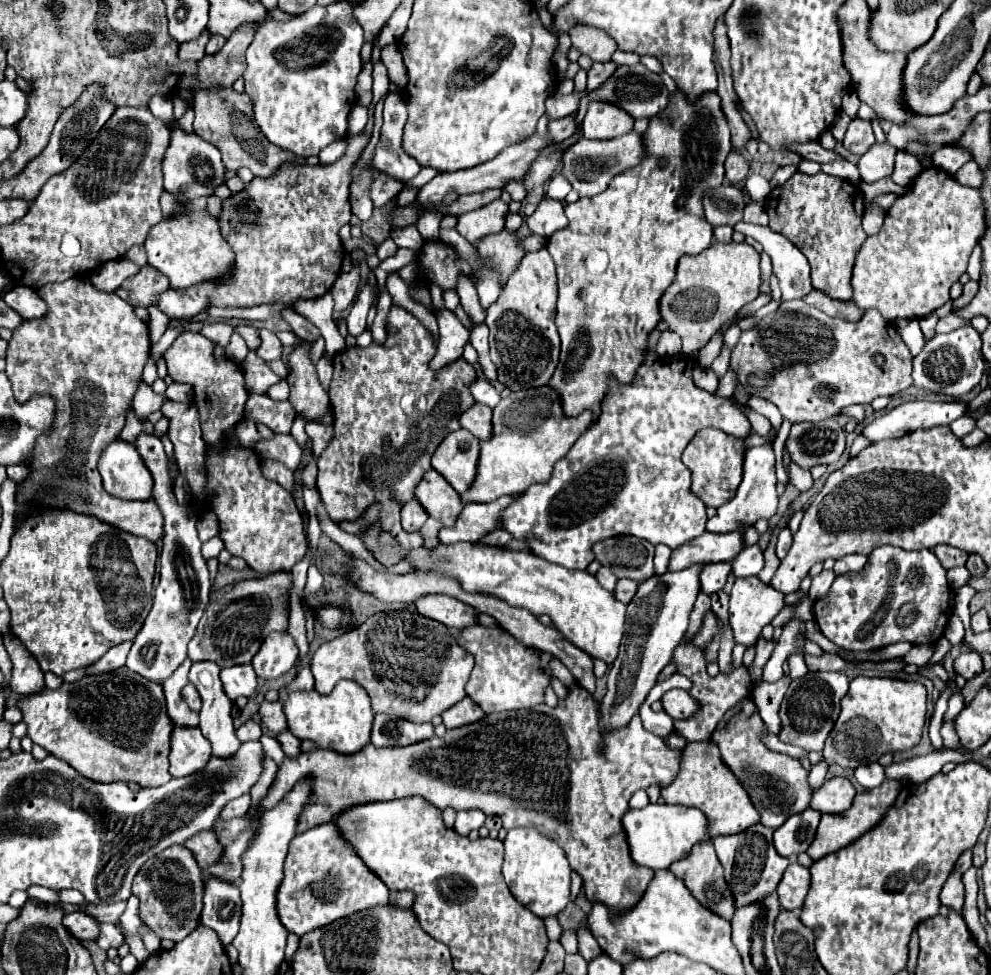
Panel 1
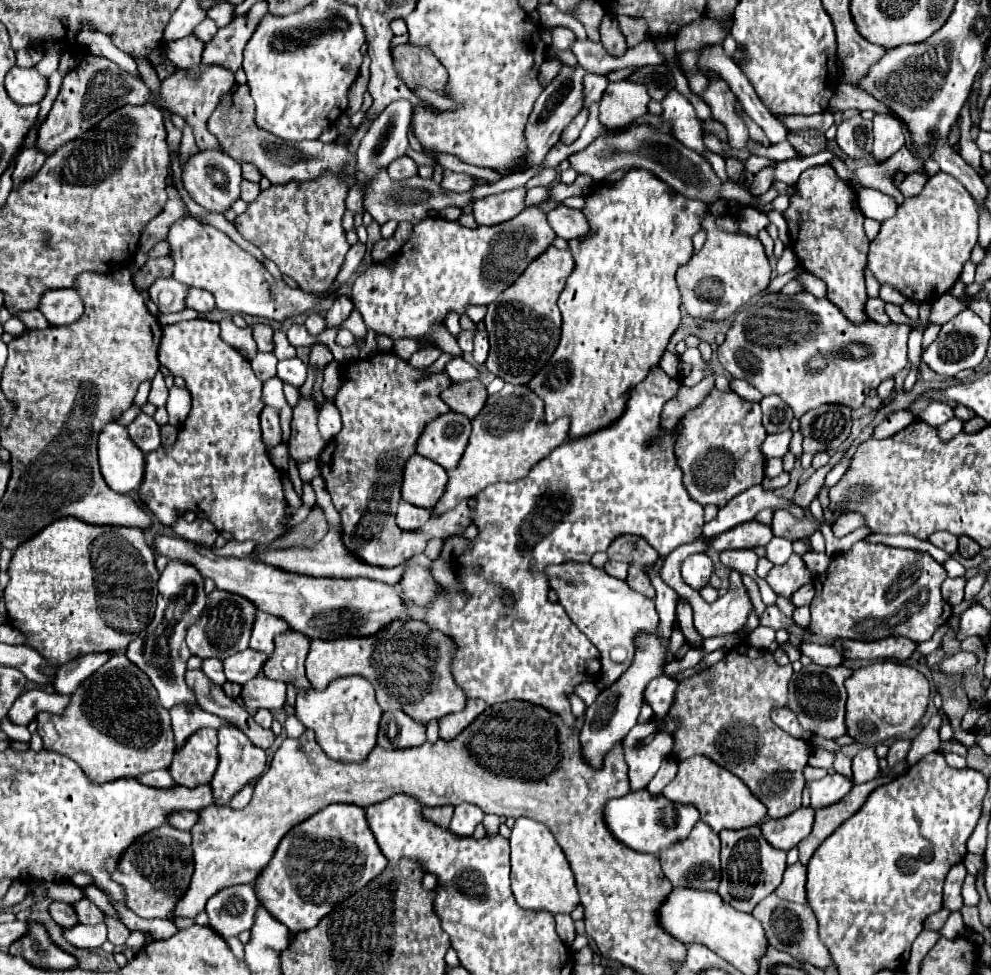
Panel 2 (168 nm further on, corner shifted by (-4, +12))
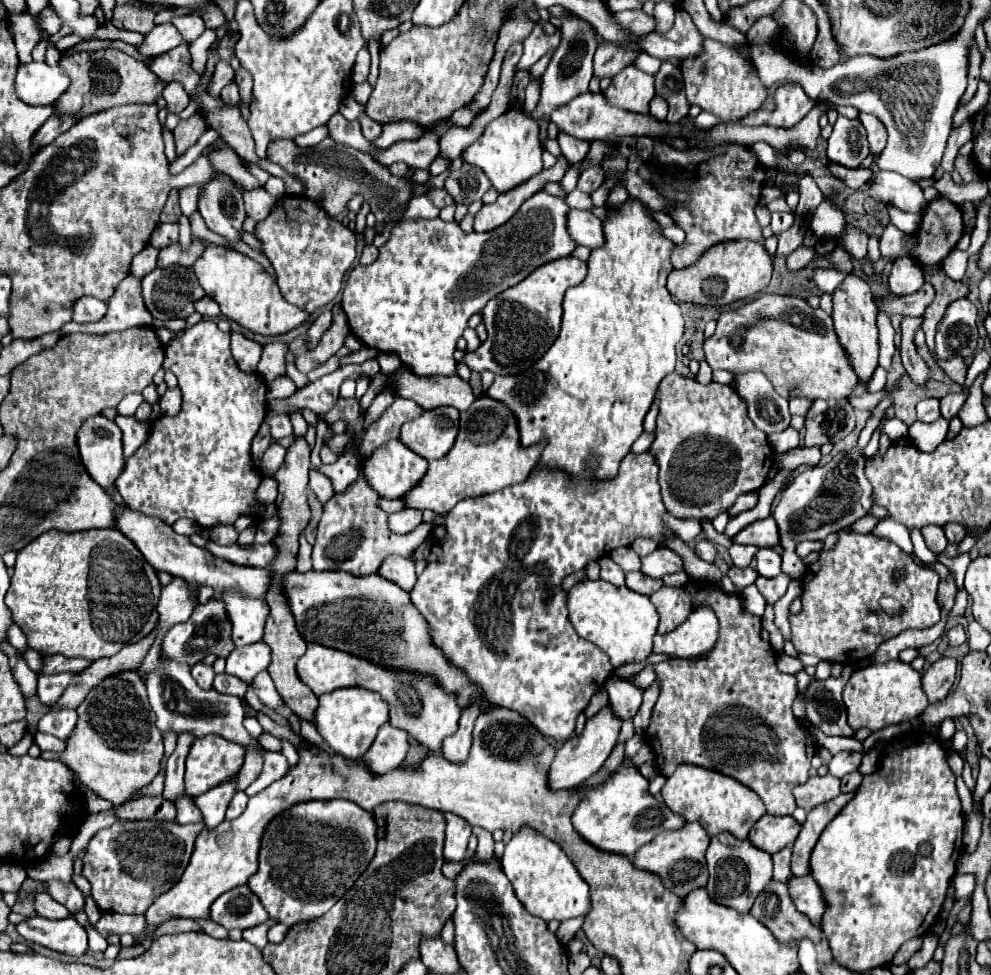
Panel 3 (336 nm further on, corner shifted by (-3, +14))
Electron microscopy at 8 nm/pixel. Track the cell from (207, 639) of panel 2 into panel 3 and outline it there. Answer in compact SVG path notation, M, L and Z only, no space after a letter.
M211 599L205 605L197 605L197 609L193 609L193 617L189 617L189 621L185 623L173 625L173 629L169 629L169 633L165 635L165 641L161 641L161 653L165 653L165 657L187 665L195 665L207 653L215 653L217 657L229 657L233 649L235 645L231 641L231 623L219 599Z

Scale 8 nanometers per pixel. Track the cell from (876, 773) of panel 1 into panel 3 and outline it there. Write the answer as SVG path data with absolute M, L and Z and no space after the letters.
M841 751L841 753L837 753L833 759L831 759L831 763L829 763L829 773L833 775L833 777L843 777L843 775L847 775L847 773L853 773L853 771L857 771L857 767L861 765L861 753L857 753L857 751Z

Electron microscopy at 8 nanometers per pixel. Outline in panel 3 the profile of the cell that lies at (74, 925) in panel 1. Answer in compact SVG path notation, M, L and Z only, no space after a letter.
M47 893L35 895L35 911L45 919L67 919L71 913L57 901L53 901Z

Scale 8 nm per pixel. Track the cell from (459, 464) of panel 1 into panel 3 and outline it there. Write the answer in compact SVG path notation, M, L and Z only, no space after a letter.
M437 407L401 427L401 441L427 461L445 457L459 431L459 411Z

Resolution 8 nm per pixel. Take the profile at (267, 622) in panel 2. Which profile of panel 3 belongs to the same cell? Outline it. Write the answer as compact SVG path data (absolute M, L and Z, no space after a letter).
M233 589L219 591L217 599L223 601L229 613L229 623L233 623L235 647L257 643L263 639L265 619L269 615L265 601L255 597L245 597L245 593L237 593Z

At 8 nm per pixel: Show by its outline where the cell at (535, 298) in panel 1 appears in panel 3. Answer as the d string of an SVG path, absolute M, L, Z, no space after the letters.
M563 257L549 261L541 269L535 269L519 285L493 297L483 309L483 323L489 331L487 341L473 353L465 353L463 363L471 371L491 371L495 375L517 375L537 363L545 351L553 345L561 329L561 301L569 287L579 285L585 279L587 263L577 257Z

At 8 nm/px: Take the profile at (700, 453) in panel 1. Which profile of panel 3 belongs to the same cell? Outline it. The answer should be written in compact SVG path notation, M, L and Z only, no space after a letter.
M669 373L657 389L659 413L655 441L651 453L659 465L659 485L663 503L671 515L677 519L707 519L713 521L717 513L723 513L733 507L735 499L743 493L757 491L765 485L765 479L775 463L775 453L767 443L767 435L755 429L753 421L747 417L745 403L729 385L709 383L701 385L691 377Z

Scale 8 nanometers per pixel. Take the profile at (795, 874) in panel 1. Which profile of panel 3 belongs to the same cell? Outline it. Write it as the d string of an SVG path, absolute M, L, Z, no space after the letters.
M807 875L807 877L791 877L791 881L787 883L789 893L793 897L793 903L797 905L799 913L805 913L809 917L809 921L813 921L813 925L821 927L821 917L825 913L825 899L821 893L821 887L817 885L817 881Z

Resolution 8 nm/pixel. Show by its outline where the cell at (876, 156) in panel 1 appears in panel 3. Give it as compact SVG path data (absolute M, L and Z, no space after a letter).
M859 113L857 117L861 121L861 125L865 127L867 131L867 139L869 139L869 145L871 145L871 153L879 155L881 149L885 147L887 143L887 129L885 125L881 125L881 121L869 113Z

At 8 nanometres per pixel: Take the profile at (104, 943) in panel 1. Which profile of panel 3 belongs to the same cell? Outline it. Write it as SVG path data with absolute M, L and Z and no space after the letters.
M45 881L45 893L49 893L57 903L65 905L71 913L85 907L83 893L67 881Z

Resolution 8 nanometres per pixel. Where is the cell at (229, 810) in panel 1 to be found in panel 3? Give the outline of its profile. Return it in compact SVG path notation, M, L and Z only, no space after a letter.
M239 791L239 793L235 793L235 797L231 799L231 803L229 803L229 807L227 807L227 815L225 815L225 819L237 819L243 811L245 811L245 805L247 805L247 795L243 793L243 791Z

